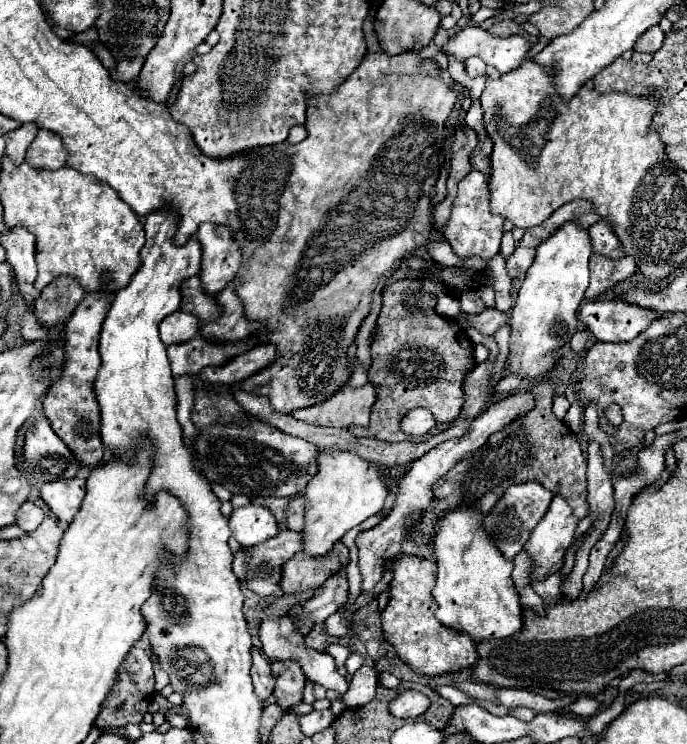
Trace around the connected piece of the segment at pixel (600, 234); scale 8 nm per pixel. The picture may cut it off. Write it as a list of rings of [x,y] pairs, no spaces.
[[[600,220],[598,224],[588,228],[590,240],[592,240],[592,250],[596,254],[602,256],[610,256],[610,258],[620,258],[624,256],[624,248],[612,228],[612,224],[608,220]]]

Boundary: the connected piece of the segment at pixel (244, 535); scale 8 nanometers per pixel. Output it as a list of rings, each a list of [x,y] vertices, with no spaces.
[[[250,502],[248,506],[236,508],[230,514],[228,522],[230,522],[232,536],[244,548],[262,544],[268,538],[278,534],[278,524],[276,524],[272,512],[268,508],[262,508],[262,506],[254,504],[254,502]]]

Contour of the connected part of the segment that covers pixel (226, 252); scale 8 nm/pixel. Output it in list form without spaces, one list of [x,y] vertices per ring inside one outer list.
[[[200,224],[198,232],[196,232],[196,238],[200,240],[200,246],[202,246],[202,272],[200,272],[200,278],[202,278],[202,284],[206,288],[208,294],[216,294],[218,290],[226,288],[226,284],[230,284],[242,264],[242,250],[238,248],[236,240],[234,240],[234,234],[222,226],[216,226],[216,224]]]

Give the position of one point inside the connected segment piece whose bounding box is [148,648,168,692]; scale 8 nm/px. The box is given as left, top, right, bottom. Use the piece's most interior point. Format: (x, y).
(161, 677)

